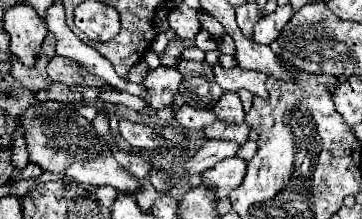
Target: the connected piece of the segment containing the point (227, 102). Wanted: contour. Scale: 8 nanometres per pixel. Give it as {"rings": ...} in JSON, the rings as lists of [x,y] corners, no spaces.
{"rings":[[[225,92],[221,100],[215,104],[213,112],[217,114],[217,120],[223,120],[227,124],[243,124],[245,112],[241,106],[241,100],[235,92]]]}

